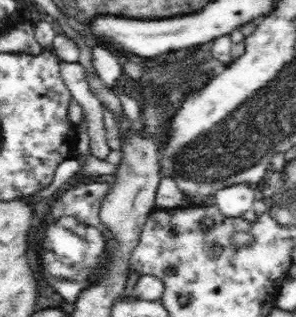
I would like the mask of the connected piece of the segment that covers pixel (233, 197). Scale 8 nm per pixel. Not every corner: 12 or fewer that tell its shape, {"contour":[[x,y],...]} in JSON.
{"contour":[[246,183],[217,190],[220,213],[238,218],[254,208],[254,189]]}

